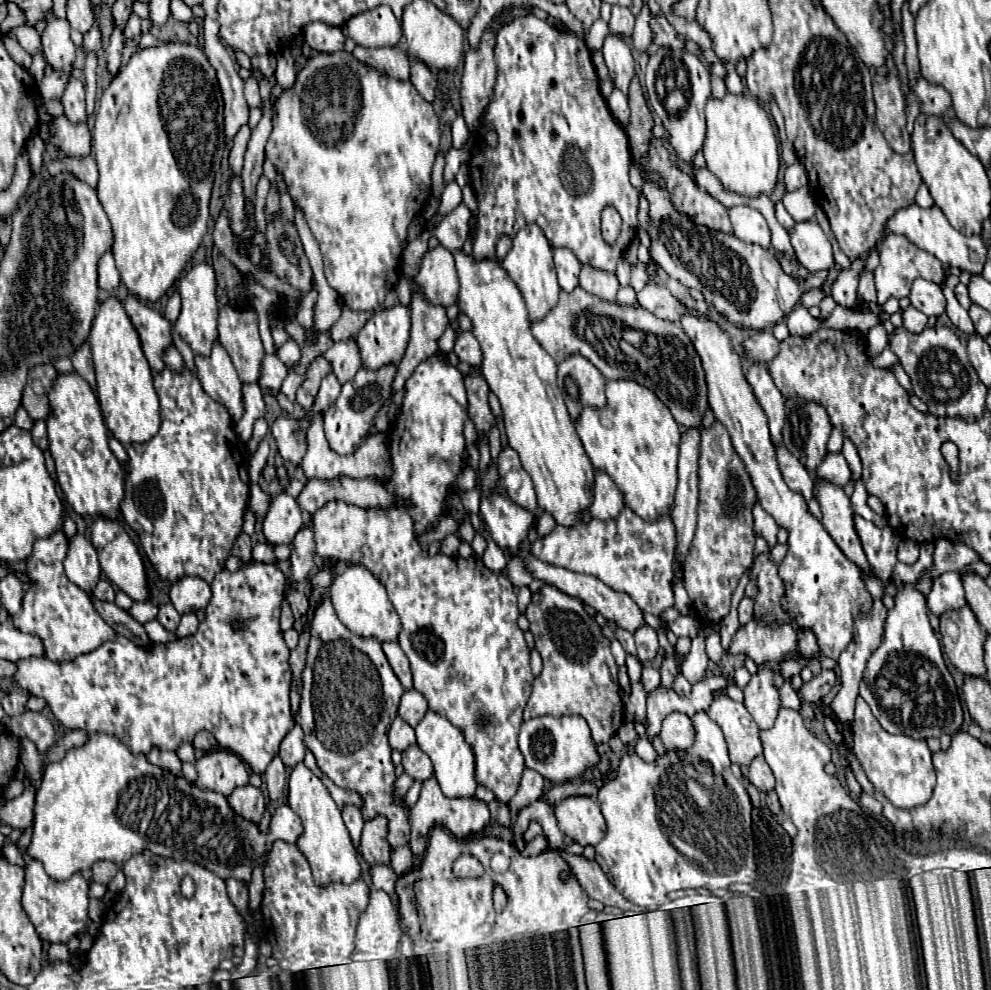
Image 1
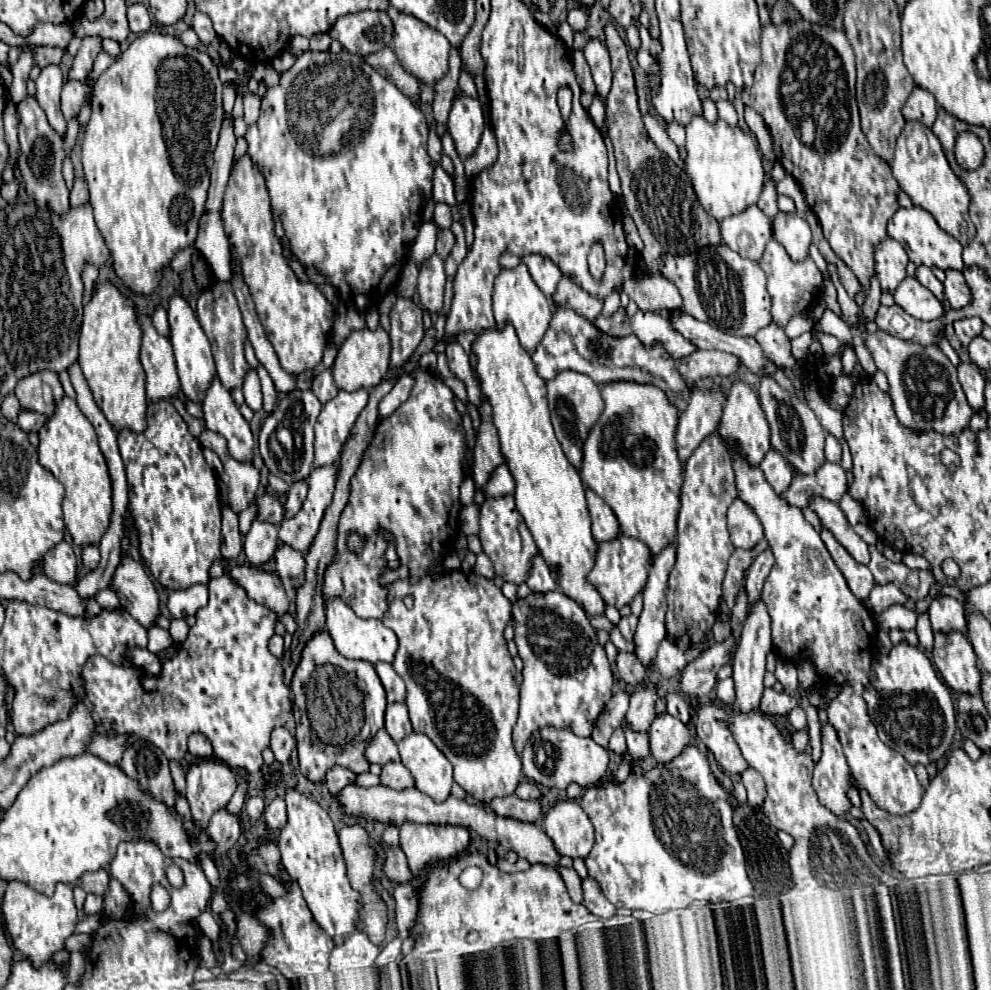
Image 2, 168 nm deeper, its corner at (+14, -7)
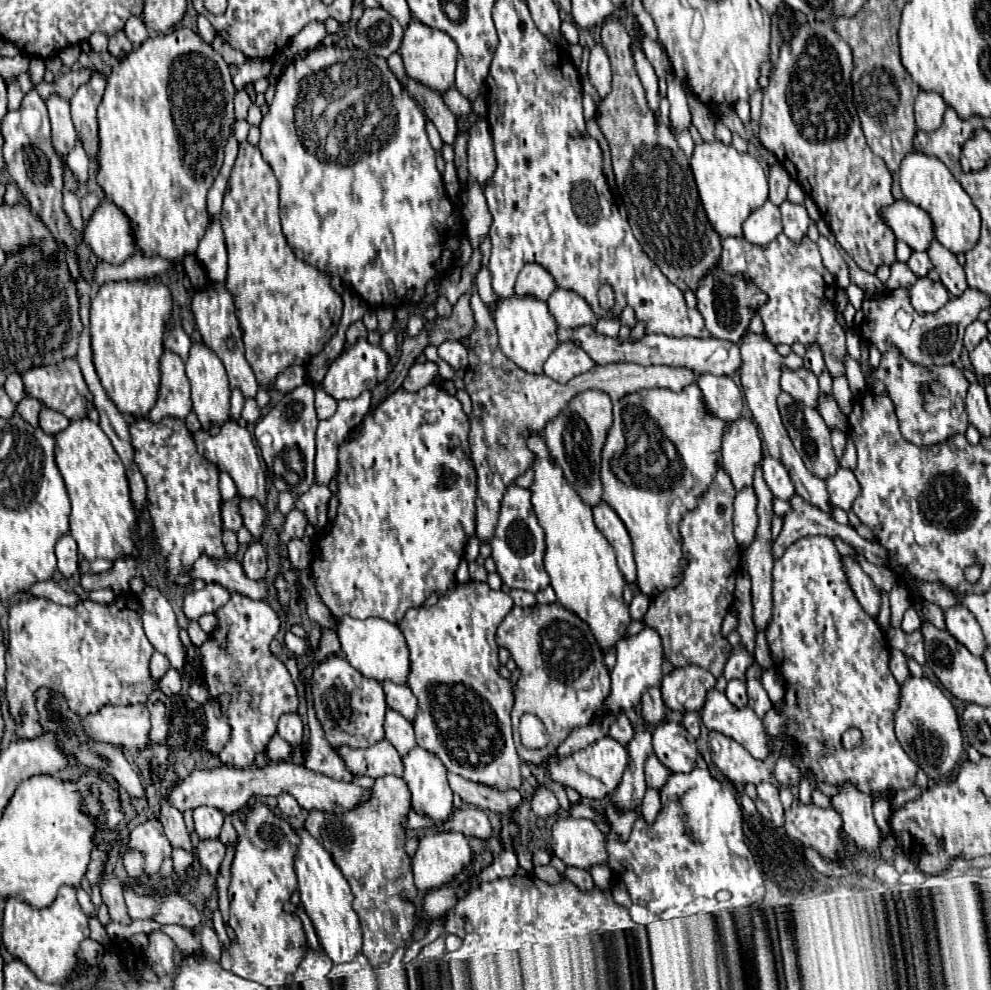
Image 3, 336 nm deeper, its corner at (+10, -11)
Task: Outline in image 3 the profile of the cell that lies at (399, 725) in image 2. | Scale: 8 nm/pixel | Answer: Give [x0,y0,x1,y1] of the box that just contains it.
[384,708,416,756]

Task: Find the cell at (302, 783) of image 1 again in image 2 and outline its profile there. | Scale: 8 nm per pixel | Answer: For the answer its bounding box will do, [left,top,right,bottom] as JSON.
[278,788,358,946]

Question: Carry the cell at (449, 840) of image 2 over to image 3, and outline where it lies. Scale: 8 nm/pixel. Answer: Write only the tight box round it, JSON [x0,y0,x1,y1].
[412,832,472,892]

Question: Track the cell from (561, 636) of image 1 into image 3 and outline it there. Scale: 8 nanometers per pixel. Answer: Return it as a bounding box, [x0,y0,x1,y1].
[496,602,610,764]

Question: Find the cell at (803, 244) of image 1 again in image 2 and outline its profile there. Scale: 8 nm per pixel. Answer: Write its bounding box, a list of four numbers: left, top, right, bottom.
[774,212,810,262]

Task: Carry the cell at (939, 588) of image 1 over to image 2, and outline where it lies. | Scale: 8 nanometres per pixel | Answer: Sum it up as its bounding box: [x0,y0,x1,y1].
[928,596,968,634]

